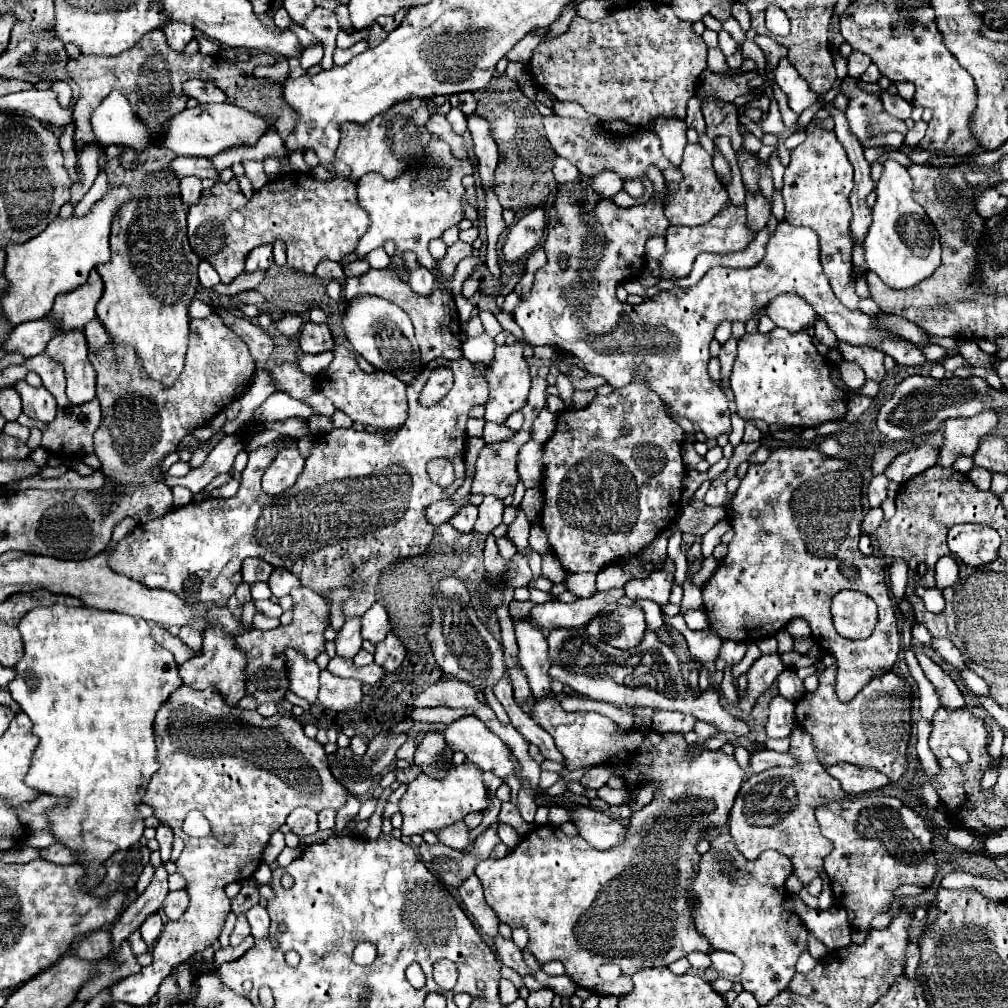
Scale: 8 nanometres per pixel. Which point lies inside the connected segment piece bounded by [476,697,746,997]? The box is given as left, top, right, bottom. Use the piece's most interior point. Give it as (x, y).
(639, 918)

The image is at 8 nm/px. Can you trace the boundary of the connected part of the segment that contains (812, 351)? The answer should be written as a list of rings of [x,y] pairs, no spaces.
[[[776,327],[768,335],[746,333],[738,341],[738,355],[730,375],[730,389],[734,393],[734,401],[738,407],[736,415],[742,419],[762,419],[768,425],[784,423],[792,427],[818,427],[820,423],[842,419],[848,411],[848,393],[842,387],[838,387],[838,379],[832,375],[832,371],[834,367],[827,358],[817,352],[806,331],[792,334],[786,329]]]

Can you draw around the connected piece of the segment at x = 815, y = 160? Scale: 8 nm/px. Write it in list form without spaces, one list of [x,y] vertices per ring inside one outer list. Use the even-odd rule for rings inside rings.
[[[812,121],[810,127],[808,127],[806,141],[792,151],[790,165],[786,167],[786,173],[784,173],[782,197],[784,197],[784,203],[786,203],[784,221],[788,221],[792,225],[812,227],[818,233],[818,237],[820,237],[820,263],[824,267],[824,273],[828,275],[828,281],[830,281],[830,287],[832,287],[834,295],[840,299],[840,303],[844,307],[858,309],[860,297],[854,291],[854,279],[852,279],[852,233],[850,233],[852,207],[850,207],[850,201],[848,201],[848,197],[850,197],[850,193],[854,189],[852,171],[854,171],[852,163],[844,155],[844,147],[840,147],[836,135],[818,129],[816,121]]]

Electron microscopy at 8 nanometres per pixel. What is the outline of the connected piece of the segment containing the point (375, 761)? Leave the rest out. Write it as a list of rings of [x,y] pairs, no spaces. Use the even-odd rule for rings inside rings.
[[[378,733],[370,745],[368,745],[368,751],[366,755],[358,757],[354,755],[350,749],[338,749],[334,755],[328,757],[328,765],[330,765],[330,771],[334,775],[334,779],[344,787],[348,789],[352,795],[356,797],[366,797],[370,795],[372,787],[374,787],[374,775],[384,775],[386,767],[390,767],[394,761],[396,761],[396,751],[404,745],[406,741],[406,733]]]

